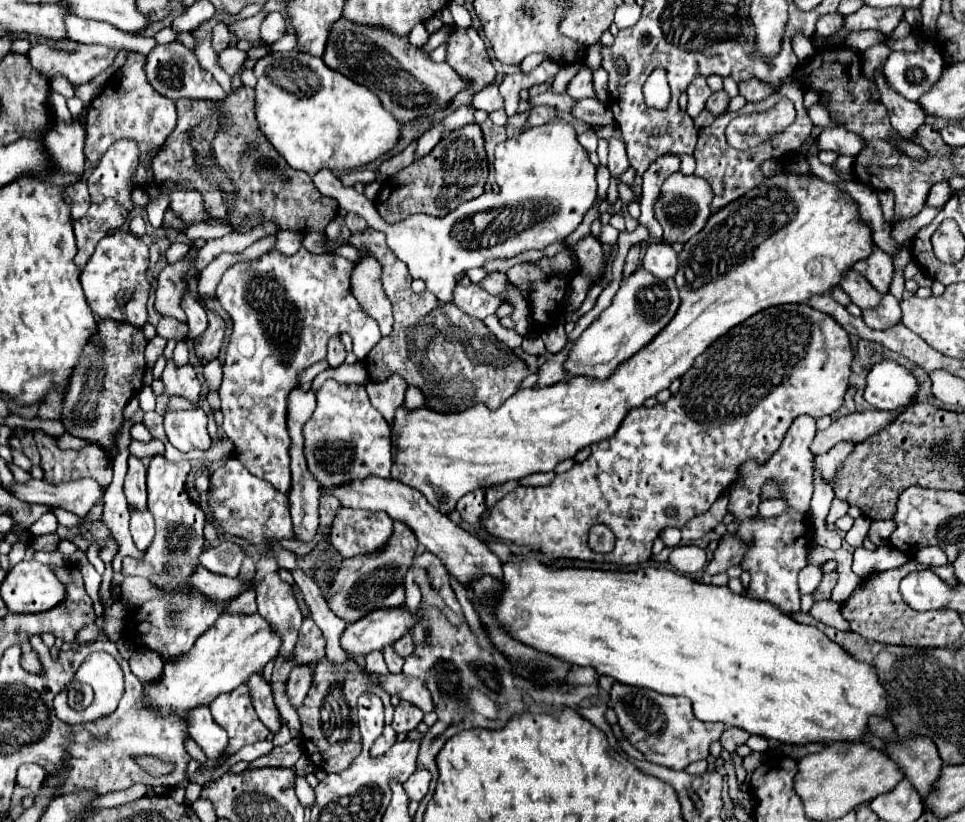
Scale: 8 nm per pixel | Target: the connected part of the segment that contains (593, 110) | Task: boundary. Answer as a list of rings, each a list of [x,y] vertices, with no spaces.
[[[595,98],[577,100],[575,106],[571,108],[571,114],[589,126],[607,126],[613,122],[613,114],[611,114],[609,106]]]

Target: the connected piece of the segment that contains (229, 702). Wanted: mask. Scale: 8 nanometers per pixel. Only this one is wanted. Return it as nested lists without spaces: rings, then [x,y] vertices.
[[[247,684],[235,688],[231,694],[221,694],[209,704],[209,708],[215,722],[225,728],[229,736],[229,744],[223,756],[235,754],[247,744],[265,740],[269,734],[267,726],[263,726],[263,722],[255,714]]]

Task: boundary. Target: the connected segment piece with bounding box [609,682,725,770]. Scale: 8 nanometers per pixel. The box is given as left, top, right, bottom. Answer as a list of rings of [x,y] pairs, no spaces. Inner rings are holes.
[[[615,682],[609,694],[611,706],[617,714],[617,722],[625,734],[625,738],[643,752],[645,760],[671,768],[683,770],[687,764],[705,760],[709,756],[711,742],[719,740],[723,732],[723,724],[705,724],[691,714],[691,702],[683,696],[665,696],[655,694],[647,688],[633,688]]]

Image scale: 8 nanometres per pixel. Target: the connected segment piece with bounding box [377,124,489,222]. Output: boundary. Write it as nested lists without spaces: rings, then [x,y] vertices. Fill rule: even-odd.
[[[467,124],[443,136],[431,154],[413,162],[395,178],[387,180],[377,196],[377,210],[387,222],[401,222],[401,212],[405,212],[405,216],[415,212],[445,216],[459,204],[481,196],[487,174],[487,154],[481,130],[477,124]]]

